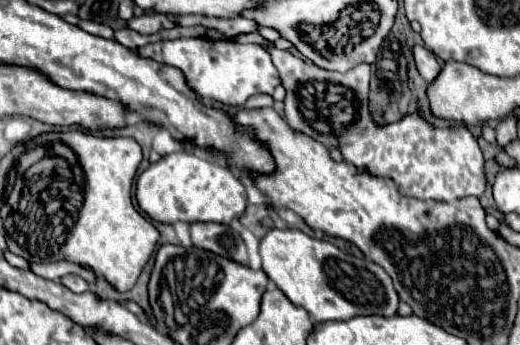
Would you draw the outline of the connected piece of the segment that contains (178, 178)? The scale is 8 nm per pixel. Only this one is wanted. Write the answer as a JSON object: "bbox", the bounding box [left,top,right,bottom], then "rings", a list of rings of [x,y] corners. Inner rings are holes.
{"bbox":[136,151,246,225],"rings":[[[178,151],[162,157],[158,163],[152,163],[136,183],[136,201],[142,211],[146,211],[154,221],[160,223],[176,223],[176,221],[214,221],[214,223],[224,223],[228,225],[232,219],[238,219],[244,209],[246,209],[246,189],[240,183],[240,179],[232,173],[230,167],[218,161],[210,161],[202,155],[188,153],[188,151]]]}

